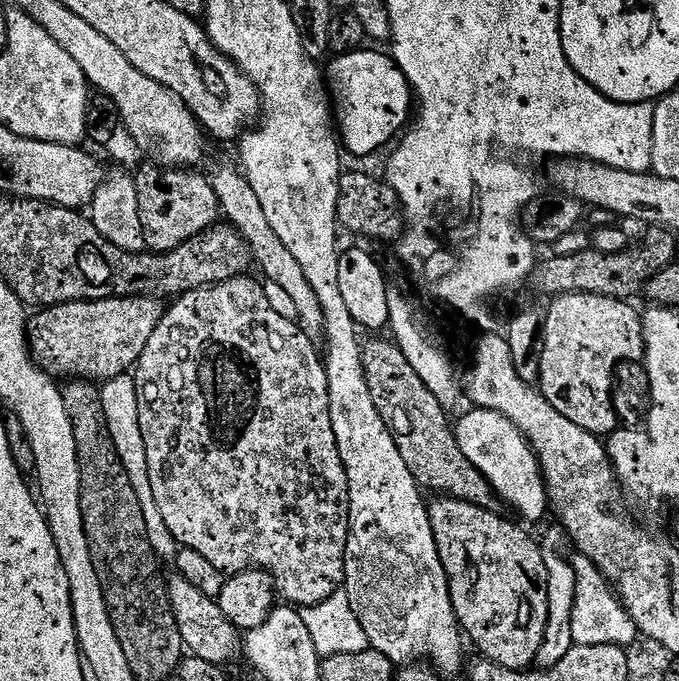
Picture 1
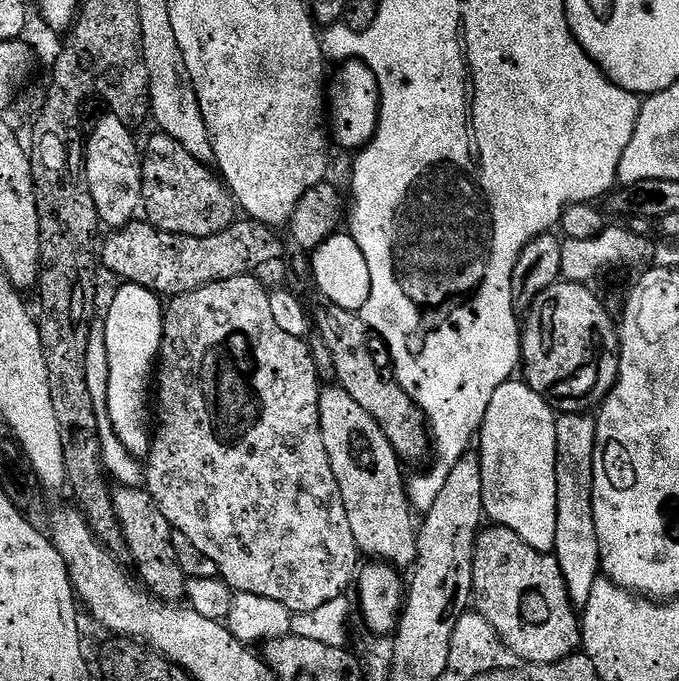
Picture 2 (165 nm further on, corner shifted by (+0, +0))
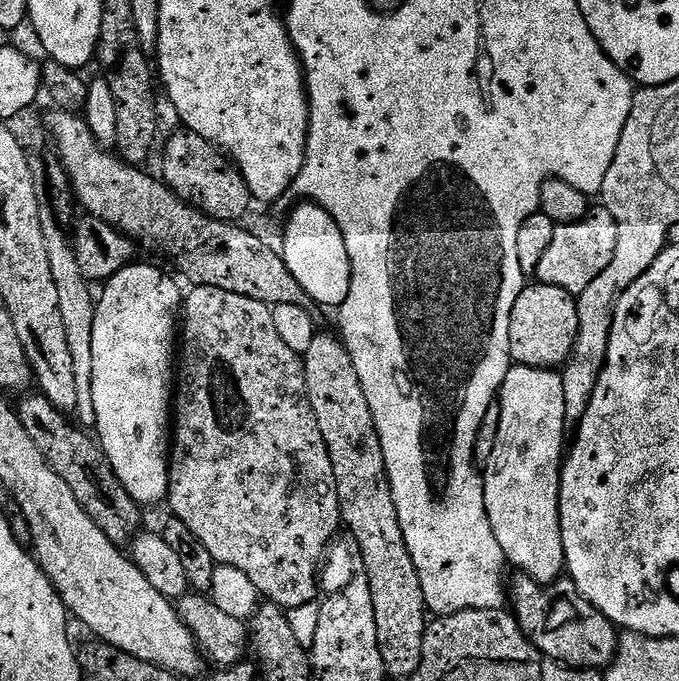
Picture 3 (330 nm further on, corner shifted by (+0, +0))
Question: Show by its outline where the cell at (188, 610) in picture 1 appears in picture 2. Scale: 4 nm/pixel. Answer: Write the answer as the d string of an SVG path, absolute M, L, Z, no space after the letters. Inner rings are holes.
M117 487L112 494L114 510L120 519L120 529L124 532L127 555L132 555L136 568L140 571L138 580L157 600L180 602L186 596L186 577L176 560L176 551L172 545L172 523L158 510L154 498L143 487Z

